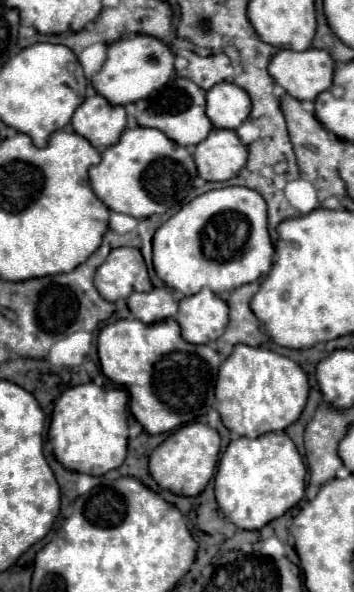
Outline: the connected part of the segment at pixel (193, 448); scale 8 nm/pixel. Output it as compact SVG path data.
M189 423L175 433L171 433L149 457L149 469L153 479L167 491L193 497L199 495L211 477L215 475L217 459L219 459L219 449L221 449L221 437L219 433L203 423Z

